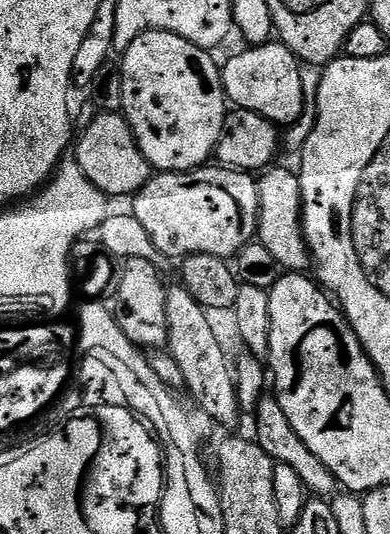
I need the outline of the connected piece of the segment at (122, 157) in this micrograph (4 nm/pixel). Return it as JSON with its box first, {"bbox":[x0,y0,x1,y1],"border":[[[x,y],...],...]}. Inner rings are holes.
{"bbox":[74,112,153,199],"border":[[[99,112],[94,116],[96,118],[84,128],[83,135],[80,138],[78,135],[74,143],[74,161],[79,163],[81,172],[85,172],[85,176],[89,176],[91,183],[106,194],[108,199],[130,199],[153,176],[151,165],[145,160],[135,133],[131,131],[122,113]]]}

